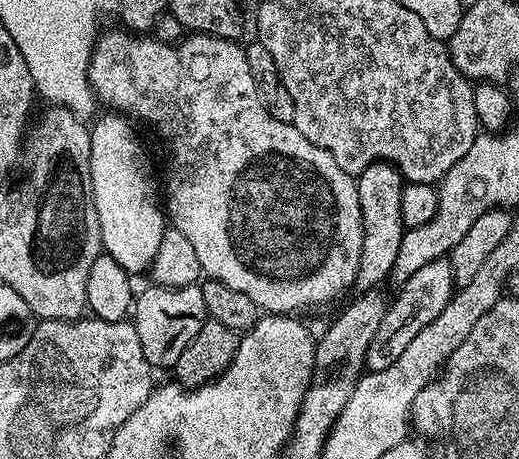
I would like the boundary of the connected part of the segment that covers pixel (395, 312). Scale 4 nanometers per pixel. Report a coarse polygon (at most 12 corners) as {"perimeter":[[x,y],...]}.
{"perimeter":[[448,257],[400,283],[366,371],[391,368],[455,293]]}

